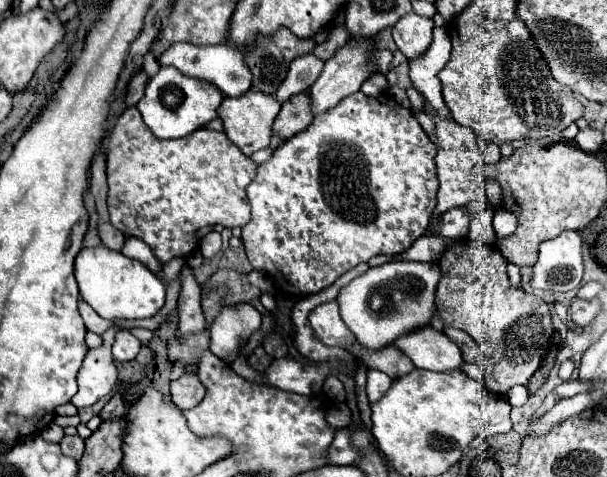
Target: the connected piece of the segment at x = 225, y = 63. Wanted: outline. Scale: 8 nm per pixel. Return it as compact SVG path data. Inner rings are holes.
M174 43L174 45L170 45L170 49L166 49L166 53L162 53L158 57L158 63L176 67L182 75L210 81L228 97L238 97L238 95L246 93L252 85L252 73L248 69L246 61L244 61L244 55L230 45L196 47L196 45L190 45L190 43Z

